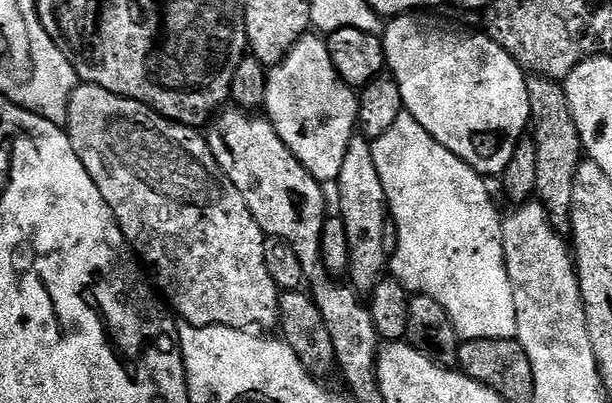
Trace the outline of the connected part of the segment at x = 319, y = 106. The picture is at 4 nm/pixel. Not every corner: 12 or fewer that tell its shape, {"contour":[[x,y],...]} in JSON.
{"contour":[[326,42],[267,73],[264,112],[317,181],[336,182],[358,94]]}

